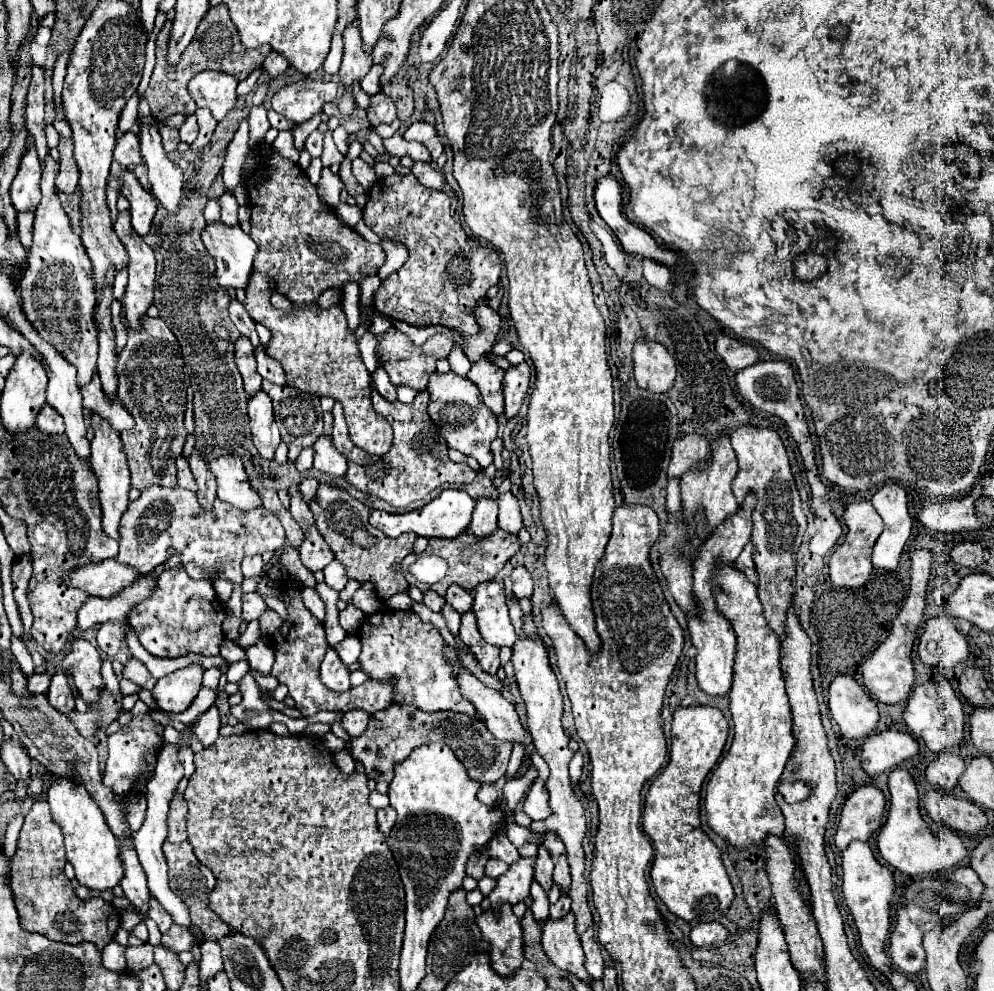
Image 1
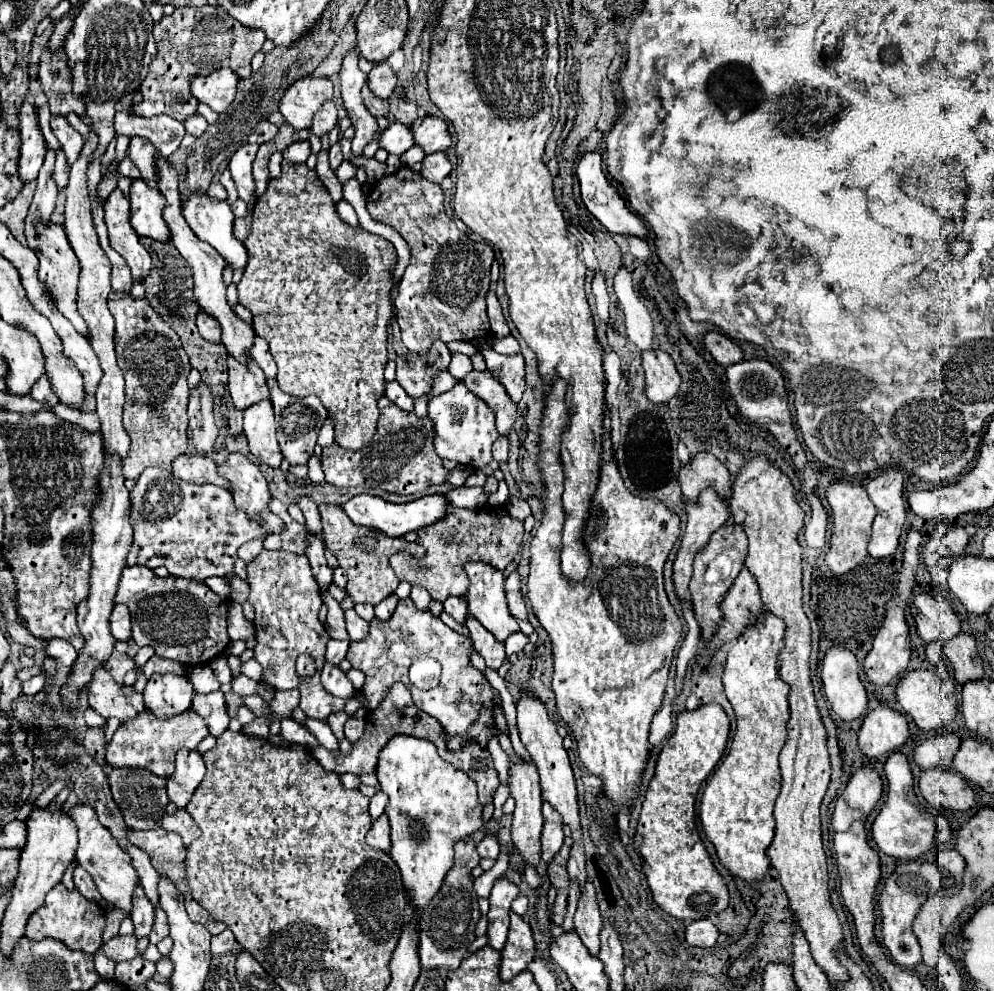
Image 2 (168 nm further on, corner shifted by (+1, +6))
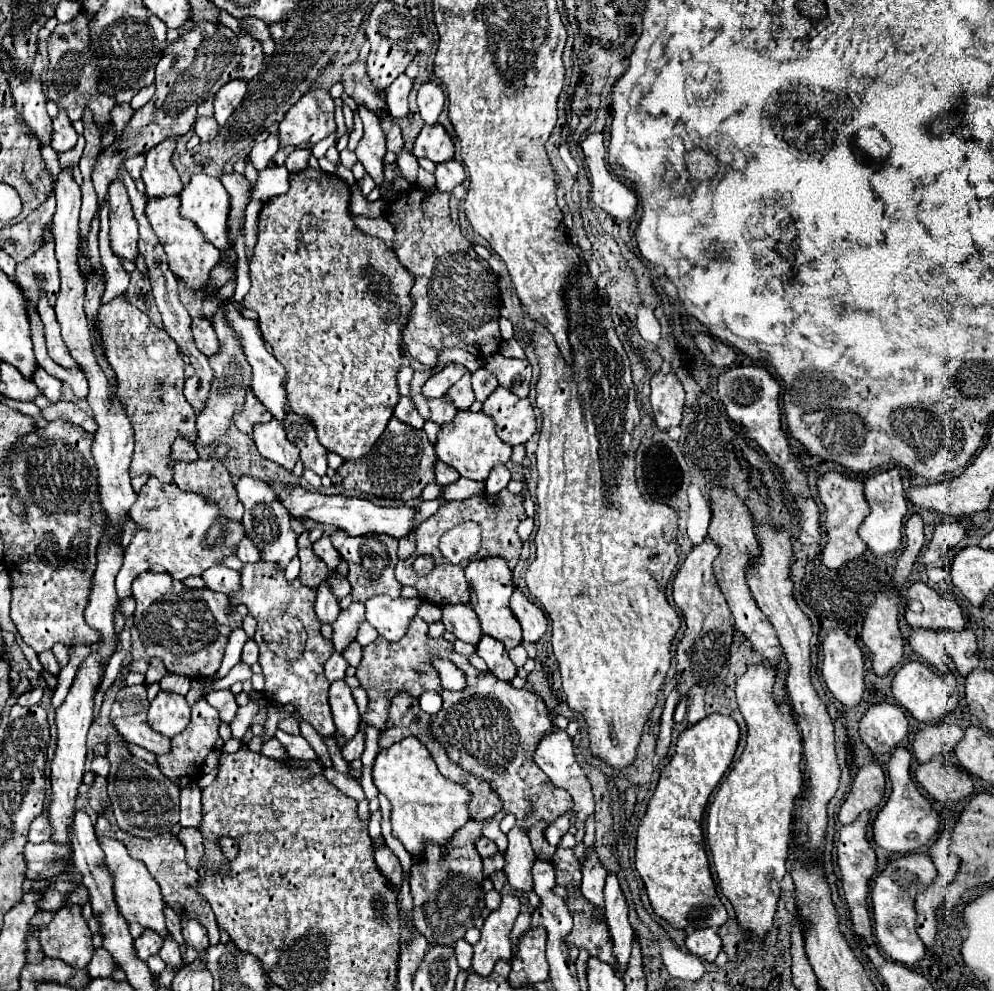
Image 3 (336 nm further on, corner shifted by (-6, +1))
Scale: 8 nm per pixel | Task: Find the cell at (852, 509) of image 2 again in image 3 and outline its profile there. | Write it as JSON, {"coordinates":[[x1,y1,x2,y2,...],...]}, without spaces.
{"coordinates":[[827,473,819,479,819,497,825,503,825,549,823,549,823,563,829,569,841,569,847,561,863,555,867,551,867,545,859,537,859,527,869,515,869,503,863,493,863,483,855,479,847,479,841,473]]}

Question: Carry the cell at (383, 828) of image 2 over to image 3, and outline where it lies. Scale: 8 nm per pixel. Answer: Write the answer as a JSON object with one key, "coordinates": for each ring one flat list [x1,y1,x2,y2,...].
{"coordinates":[[381,845,379,849,375,849,375,863,381,869,381,873,385,873,387,879,393,879,393,883,397,883,397,891,399,891,403,871,401,871,397,855,387,845]]}

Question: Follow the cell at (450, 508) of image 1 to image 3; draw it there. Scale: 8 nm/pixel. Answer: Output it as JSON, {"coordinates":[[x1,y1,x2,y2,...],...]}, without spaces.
{"coordinates":[[273,483,273,489,293,517,297,517,297,519,309,517,319,523,329,523,337,529,347,531,351,537,359,537,359,535,367,535,367,533,385,533,389,537,401,539,413,531,413,521,415,521,415,513,417,513,415,507,377,507,371,501,359,499,359,497,311,493,311,491,303,491,301,487,291,489,291,487,285,487,279,483]]}

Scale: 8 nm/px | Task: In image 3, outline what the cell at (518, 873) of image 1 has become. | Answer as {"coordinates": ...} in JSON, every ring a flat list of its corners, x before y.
{"coordinates":[[503,895,501,907,495,909,481,929,481,939,473,945,473,971,479,975,489,975,499,959,509,961,513,957,511,929,519,915,521,903,515,895]]}

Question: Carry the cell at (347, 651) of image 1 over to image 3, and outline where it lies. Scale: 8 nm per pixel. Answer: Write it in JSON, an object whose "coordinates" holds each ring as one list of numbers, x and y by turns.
{"coordinates":[[333,653,333,655,329,657,329,661,325,663,325,677,327,677,329,681,343,679,347,667,349,667,349,663,345,661,345,657,343,657,341,653]]}

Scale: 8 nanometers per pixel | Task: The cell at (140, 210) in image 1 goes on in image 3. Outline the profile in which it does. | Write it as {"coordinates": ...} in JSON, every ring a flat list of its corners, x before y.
{"coordinates":[[147,197,145,215,167,253,171,271,177,273,193,289,201,289,209,279,211,269,219,263,221,253,209,241,205,241,201,231,197,231,197,227,193,227,189,219,183,219,179,215,179,197]]}

